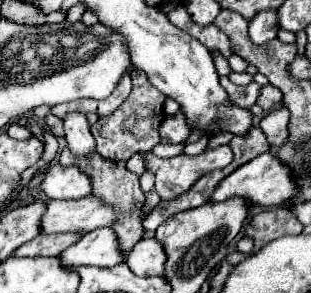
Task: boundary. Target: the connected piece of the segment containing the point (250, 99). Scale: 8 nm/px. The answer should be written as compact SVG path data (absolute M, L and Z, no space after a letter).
M220 77L220 83L224 85L230 101L234 101L234 105L250 107L258 99L258 93L260 93L260 85L258 83L250 83L246 87L240 87L240 85L234 85L228 77Z

